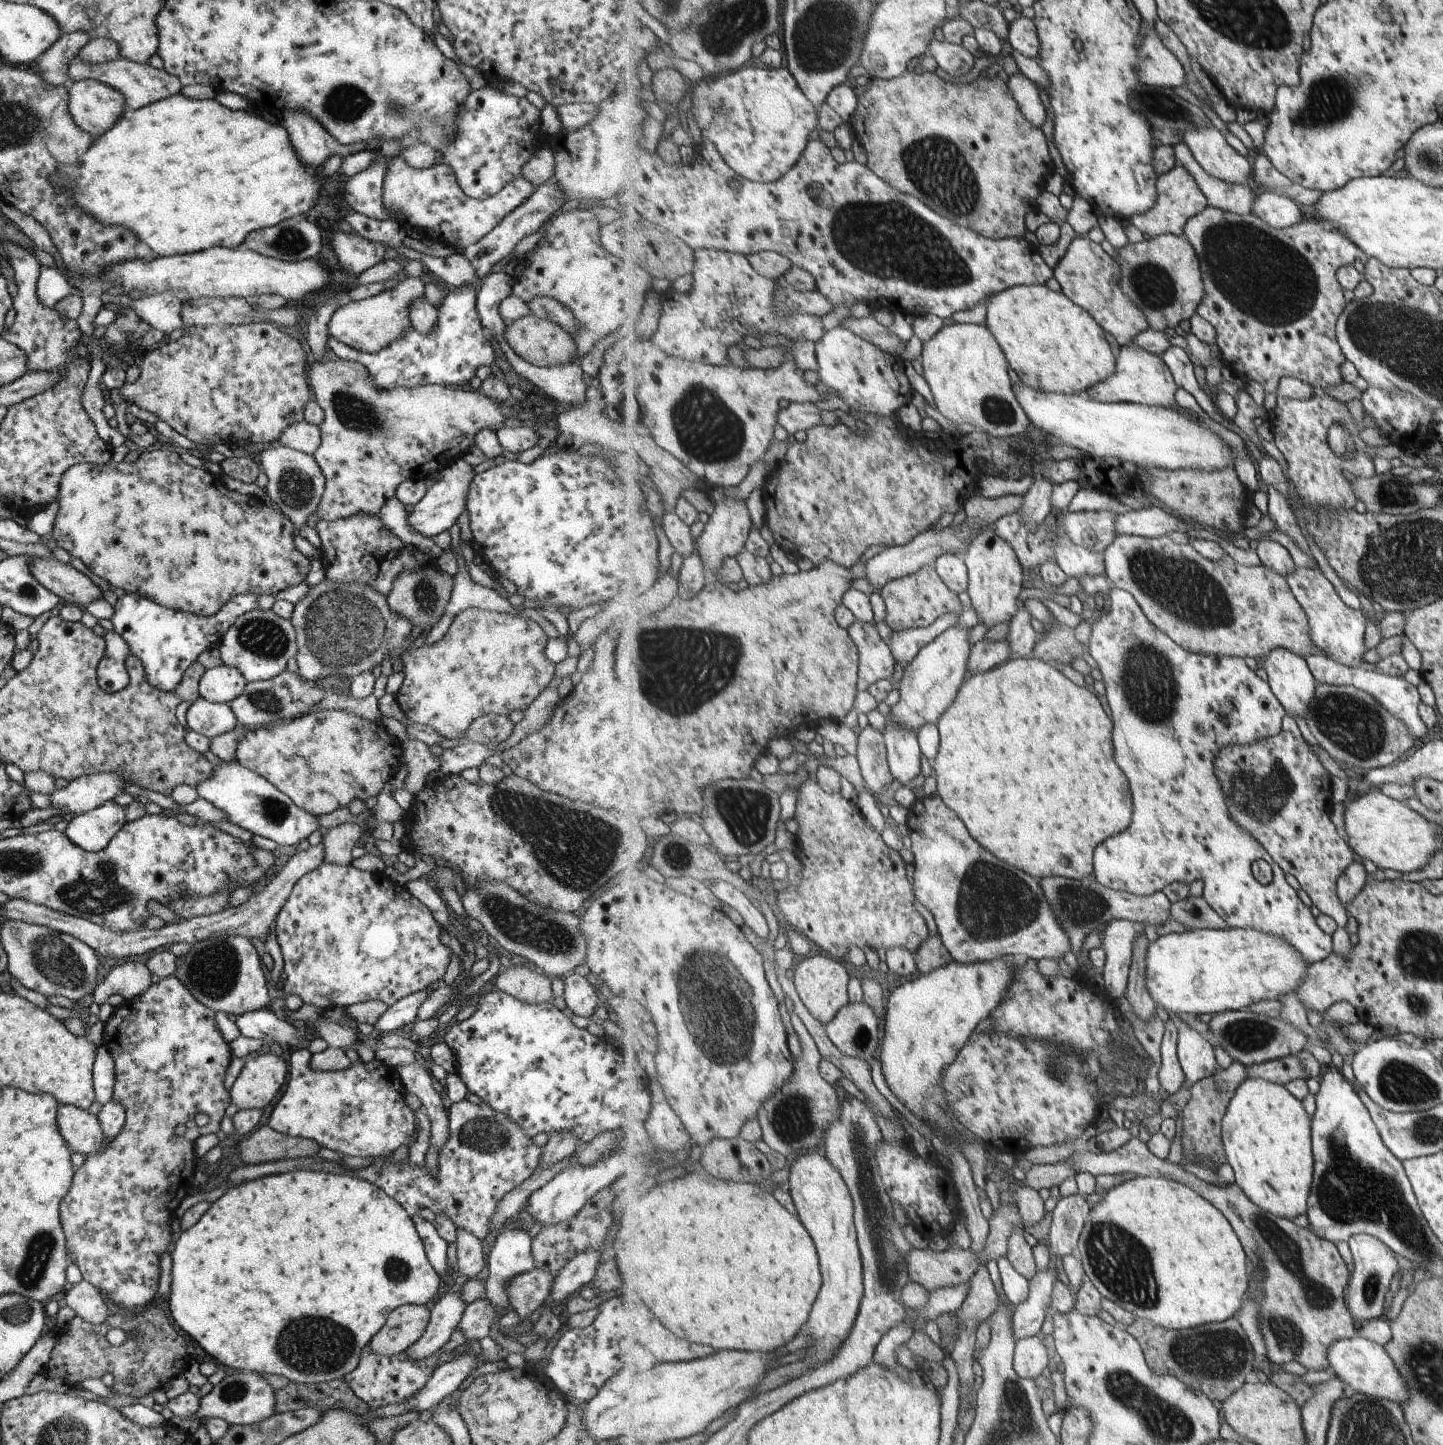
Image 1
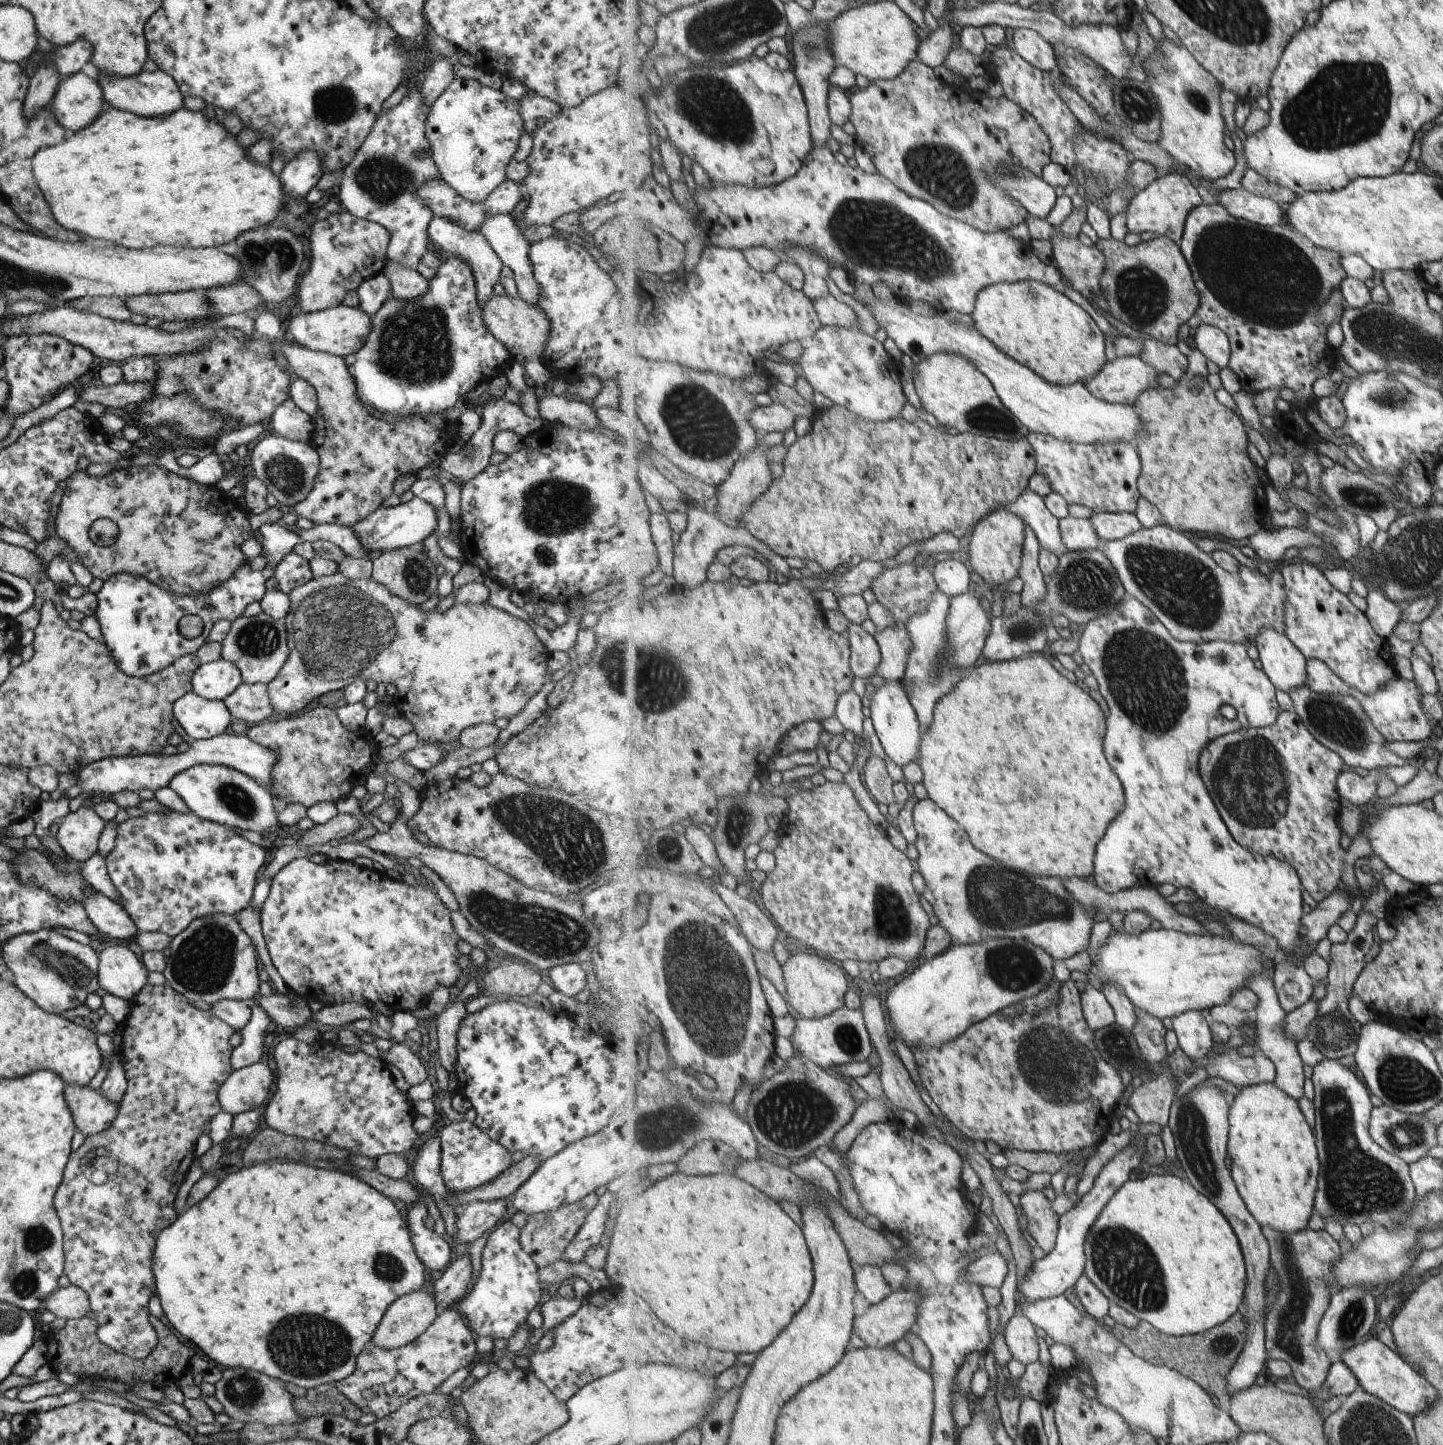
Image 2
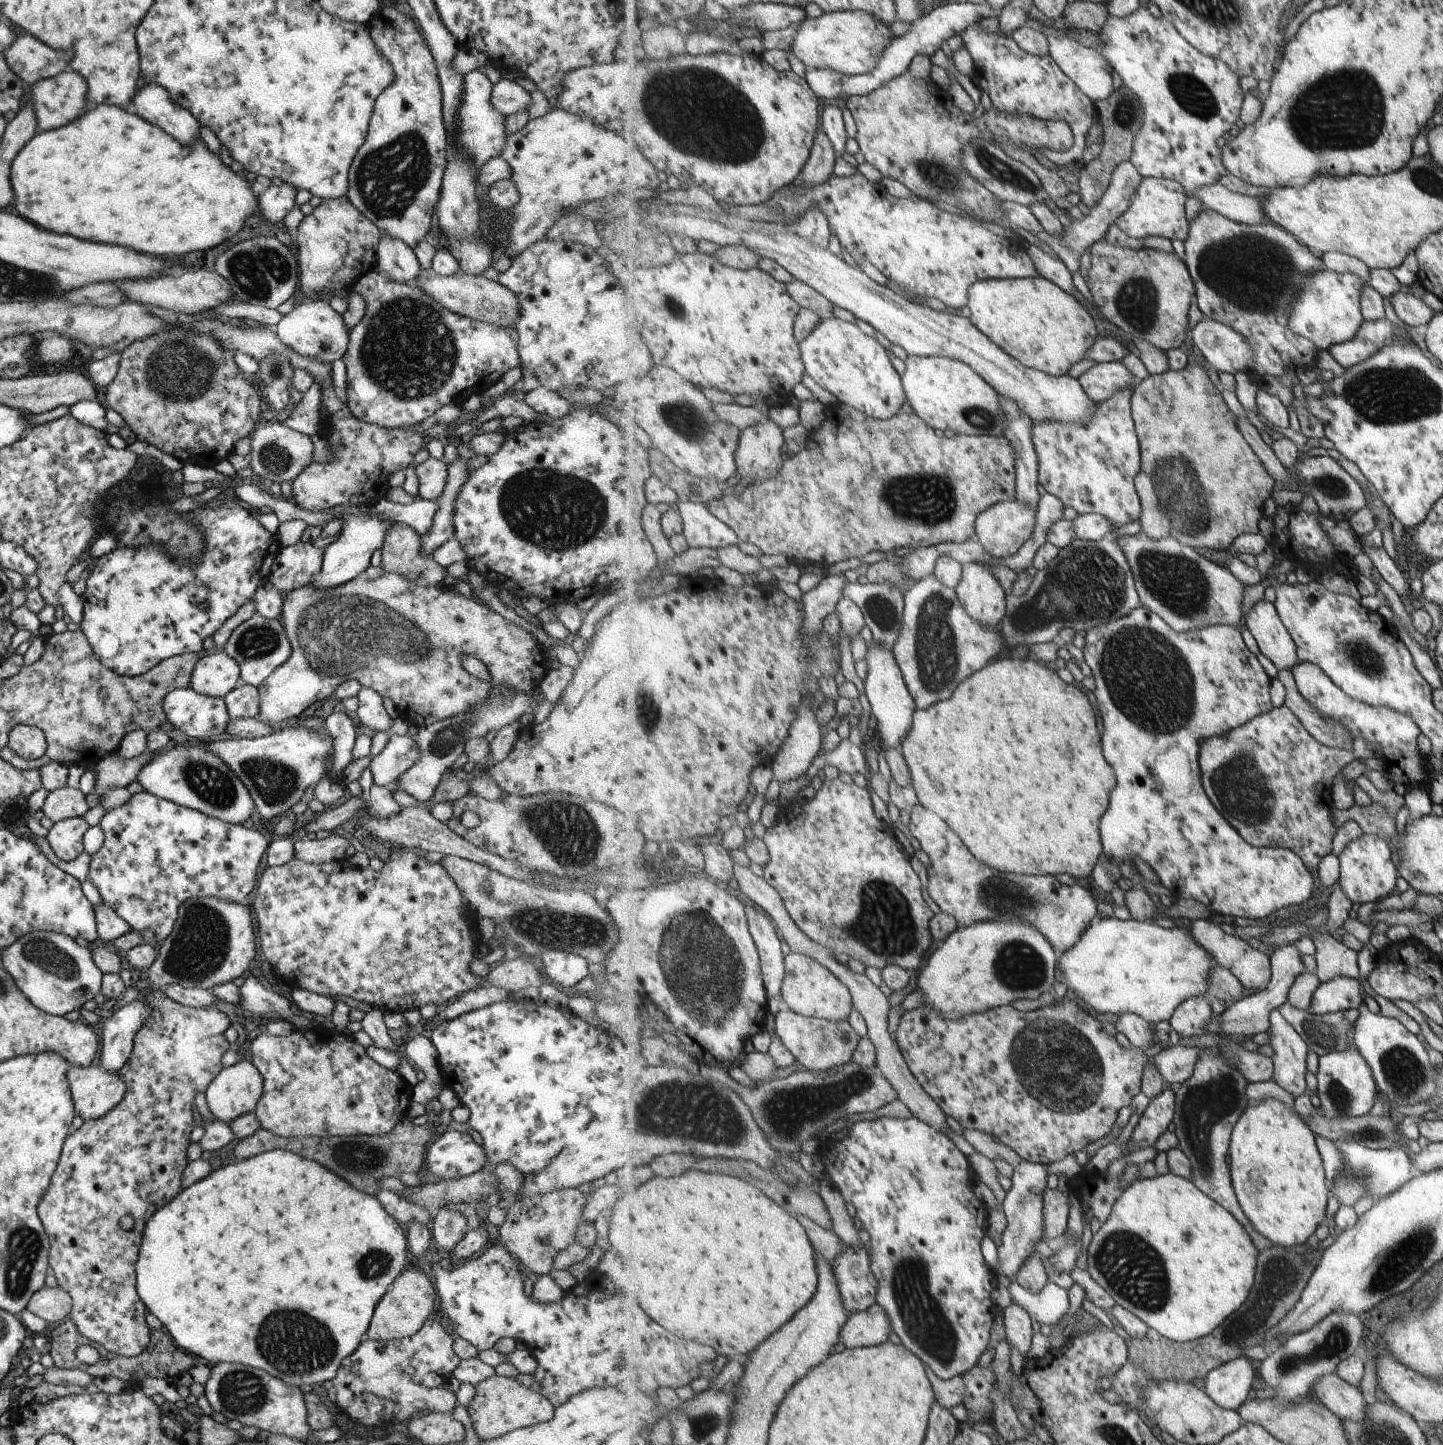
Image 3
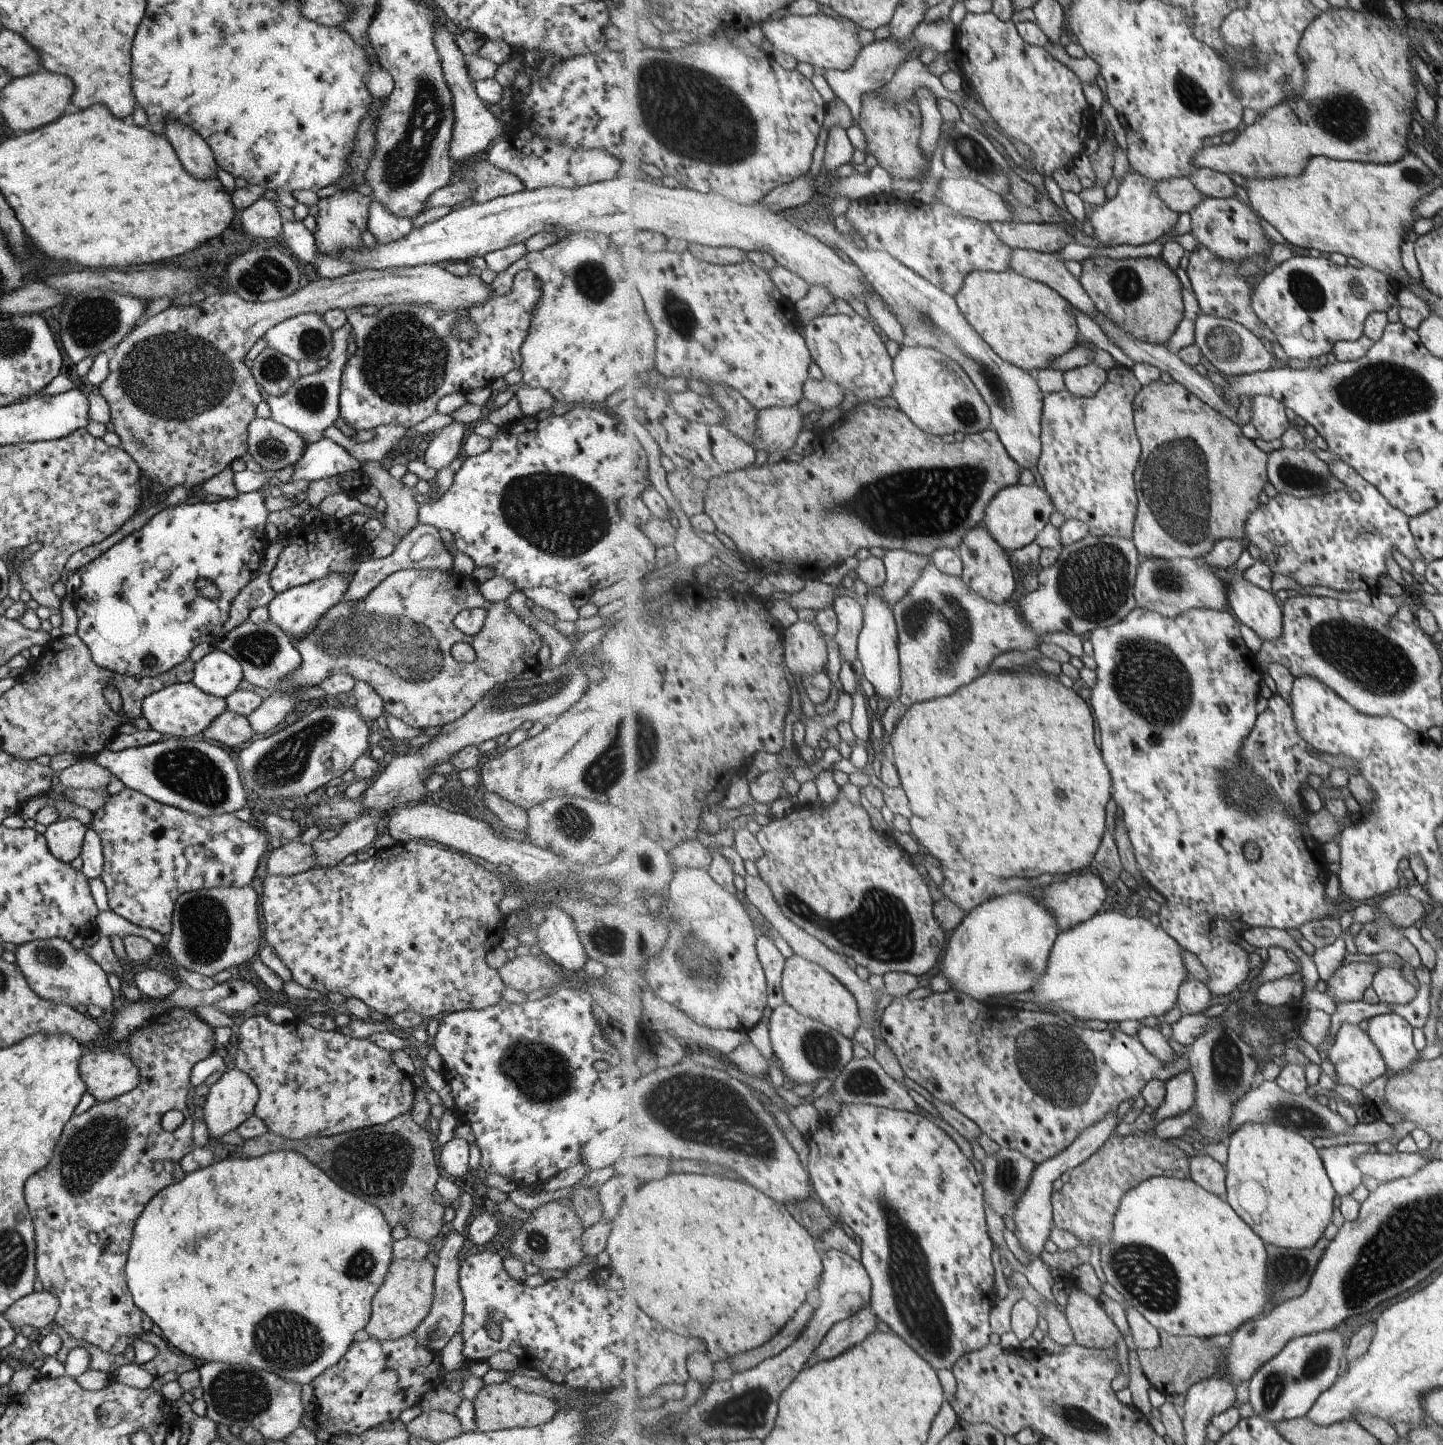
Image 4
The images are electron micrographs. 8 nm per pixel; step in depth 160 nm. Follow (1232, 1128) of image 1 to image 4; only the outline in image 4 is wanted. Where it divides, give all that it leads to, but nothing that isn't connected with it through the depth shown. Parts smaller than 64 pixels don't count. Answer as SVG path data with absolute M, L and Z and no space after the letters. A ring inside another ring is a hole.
M1252 1122L1229 1138L1225 1163L1227 1200L1268 1245L1313 1248L1333 1222L1336 1187L1320 1155L1306 1136L1279 1124Z

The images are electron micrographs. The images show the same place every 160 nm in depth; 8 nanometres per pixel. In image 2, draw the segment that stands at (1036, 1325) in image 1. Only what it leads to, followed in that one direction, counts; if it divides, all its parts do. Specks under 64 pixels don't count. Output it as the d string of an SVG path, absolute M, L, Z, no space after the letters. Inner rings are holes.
M1131 1142L1102 1167L1099 1176L1096 1178L1094 1188L1085 1196L1082 1196L1080 1203L1071 1208L1060 1218L1060 1233L1056 1242L1056 1248L1052 1253L1045 1254L1042 1259L1034 1261L1030 1271L1020 1282L1016 1293L1016 1302L1019 1305L1030 1305L1037 1301L1052 1299L1067 1292L1071 1286L1076 1286L1079 1279L1086 1273L1086 1240L1087 1235L1101 1212L1115 1193L1129 1180L1131 1172L1143 1165L1139 1156L1139 1150Z

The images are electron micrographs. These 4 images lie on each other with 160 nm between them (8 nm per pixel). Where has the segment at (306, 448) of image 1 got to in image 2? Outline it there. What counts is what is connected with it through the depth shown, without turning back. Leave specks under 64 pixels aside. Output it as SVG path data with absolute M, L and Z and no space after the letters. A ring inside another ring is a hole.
M289 398L273 411L268 428L275 435L307 444L315 430L312 417L299 410Z

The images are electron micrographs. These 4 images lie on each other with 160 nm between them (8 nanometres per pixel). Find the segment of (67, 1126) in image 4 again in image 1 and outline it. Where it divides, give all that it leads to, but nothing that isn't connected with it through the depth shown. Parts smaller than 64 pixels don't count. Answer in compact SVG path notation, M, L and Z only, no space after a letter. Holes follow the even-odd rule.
M175 974L159 979L157 983L150 983L143 994L123 1002L121 1007L115 1007L103 1024L104 1029L100 1036L101 1044L108 1050L114 1064L112 1100L125 1105L125 1119L121 1130L112 1138L110 1143L108 1145L101 1144L95 1153L84 1157L84 1163L79 1169L74 1170L69 1190L59 1203L59 1218L68 1252L67 1256L72 1254L73 1263L79 1269L82 1280L99 1289L109 1305L121 1304L121 1307L128 1308L129 1312L136 1312L147 1306L156 1295L157 1280L159 1280L159 1255L163 1251L167 1252L166 1248L172 1244L169 1241L172 1240L171 1237L173 1236L165 1222L169 1217L173 1217L179 1203L187 1195L193 1180L196 1158L193 1152L193 1141L201 1134L216 1133L219 1130L219 1121L230 1103L228 1091L224 1087L224 1076L233 1056L229 1050L228 1041L215 1026L214 1012L196 1001ZM179 1124L185 1126L183 1136L173 1134L173 1128Z

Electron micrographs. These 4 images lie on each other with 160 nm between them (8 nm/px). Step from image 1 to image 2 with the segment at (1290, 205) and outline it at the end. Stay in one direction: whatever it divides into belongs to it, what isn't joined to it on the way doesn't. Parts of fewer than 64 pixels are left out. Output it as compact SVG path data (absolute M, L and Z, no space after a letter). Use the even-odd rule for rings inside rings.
M1227 189L1219 196L1221 204L1237 218L1272 227L1283 224L1285 207L1272 198L1256 195L1247 189Z

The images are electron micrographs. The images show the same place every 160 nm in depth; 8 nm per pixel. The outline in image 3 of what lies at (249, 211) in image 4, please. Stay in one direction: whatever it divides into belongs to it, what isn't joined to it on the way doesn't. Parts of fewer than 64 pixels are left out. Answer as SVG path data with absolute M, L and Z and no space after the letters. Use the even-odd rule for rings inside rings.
M281 183L279 186L271 184L257 196L256 210L265 217L267 222L276 223L282 220L291 208L297 206L294 201L296 192L296 188L289 183Z

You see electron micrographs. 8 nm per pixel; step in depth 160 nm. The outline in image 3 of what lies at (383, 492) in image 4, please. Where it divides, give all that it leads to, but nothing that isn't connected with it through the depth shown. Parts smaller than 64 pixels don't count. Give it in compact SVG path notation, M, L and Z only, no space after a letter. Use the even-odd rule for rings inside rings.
M404 519L393 522L388 533L384 536L380 551L379 567L382 572L399 575L415 586L437 585L445 576L443 567L440 567L431 557L426 557L421 554L419 534L410 526L407 526Z

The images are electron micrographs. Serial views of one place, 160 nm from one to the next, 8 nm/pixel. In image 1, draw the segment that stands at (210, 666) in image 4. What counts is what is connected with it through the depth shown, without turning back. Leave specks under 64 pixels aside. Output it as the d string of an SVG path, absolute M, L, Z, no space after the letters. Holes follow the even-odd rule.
M219 665L204 670L197 688L199 697L212 703L228 703L237 698L246 685L238 668Z

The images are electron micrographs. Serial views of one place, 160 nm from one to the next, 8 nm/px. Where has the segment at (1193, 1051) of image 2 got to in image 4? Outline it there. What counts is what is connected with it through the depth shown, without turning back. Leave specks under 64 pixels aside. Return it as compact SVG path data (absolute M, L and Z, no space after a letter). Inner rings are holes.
M1191 977L1181 985L1177 1006L1183 1015L1200 1015L1211 1006L1211 995L1209 986Z

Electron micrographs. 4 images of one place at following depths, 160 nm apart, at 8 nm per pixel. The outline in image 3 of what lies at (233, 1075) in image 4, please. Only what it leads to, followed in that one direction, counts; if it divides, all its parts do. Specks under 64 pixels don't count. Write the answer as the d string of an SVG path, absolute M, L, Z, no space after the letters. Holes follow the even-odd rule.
M246 1059L223 1067L204 1090L211 1114L224 1123L253 1112L261 1093L262 1076Z

